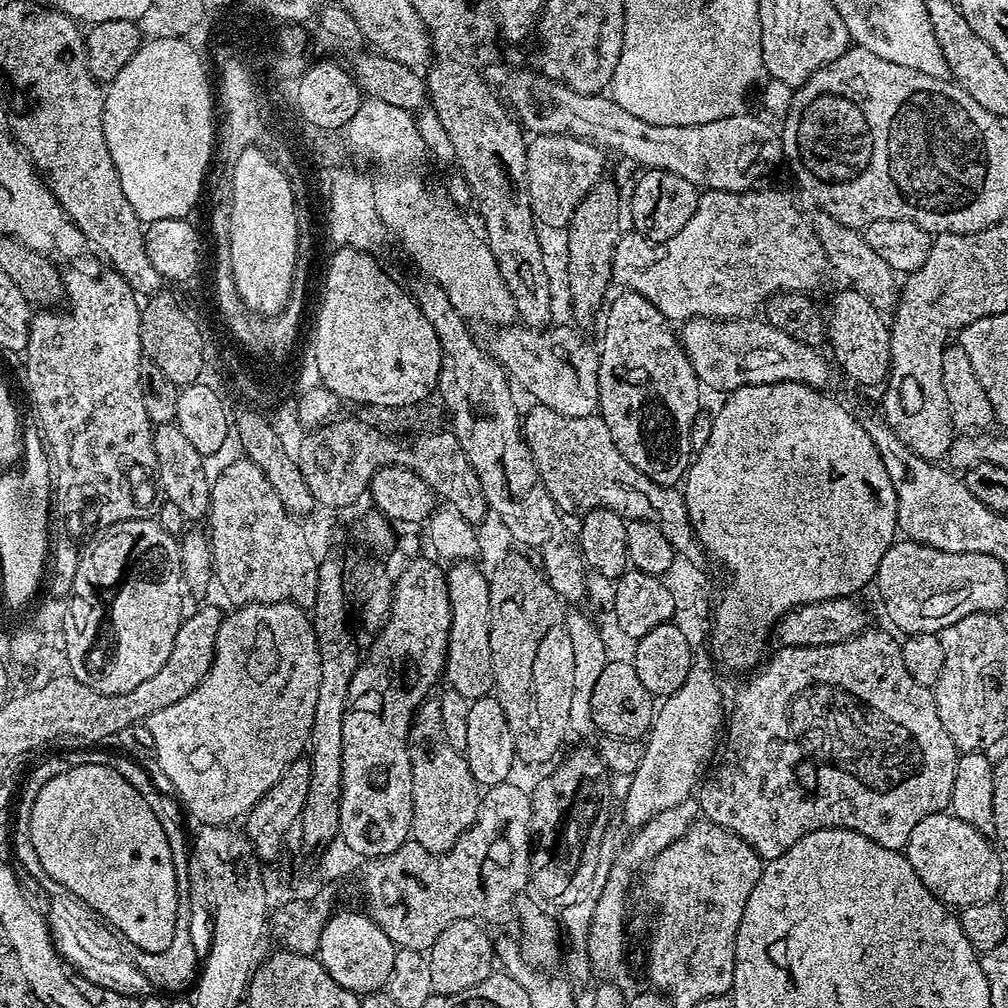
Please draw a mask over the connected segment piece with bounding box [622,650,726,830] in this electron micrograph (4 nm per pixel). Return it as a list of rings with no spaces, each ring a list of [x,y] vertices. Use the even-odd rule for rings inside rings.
[[[701,650],[693,655],[692,669],[690,674],[686,674],[686,682],[682,682],[672,696],[663,697],[661,704],[664,705],[655,709],[642,762],[631,777],[629,792],[622,803],[624,823],[629,829],[637,830],[650,824],[667,808],[689,799],[697,791],[709,767],[708,759],[717,755],[726,724],[726,708],[720,705],[720,684],[712,669],[713,657],[706,653]]]

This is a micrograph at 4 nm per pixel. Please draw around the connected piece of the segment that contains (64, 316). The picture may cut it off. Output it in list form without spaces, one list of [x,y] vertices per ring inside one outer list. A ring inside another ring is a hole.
[[[76,268],[73,272],[65,271],[64,295],[68,309],[61,310],[40,310],[35,313],[30,322],[30,334],[28,335],[28,347],[23,353],[24,359],[24,380],[27,383],[28,400],[32,403],[32,408],[36,411],[35,421],[39,428],[46,428],[47,434],[43,437],[47,449],[50,451],[51,461],[55,464],[55,471],[60,474],[70,474],[71,479],[81,480],[87,484],[96,484],[97,492],[100,492],[100,500],[104,509],[103,523],[105,525],[117,524],[123,520],[136,520],[136,504],[132,504],[132,496],[124,496],[120,492],[120,484],[125,484],[130,478],[128,472],[124,472],[124,460],[129,460],[132,464],[155,465],[156,455],[154,454],[154,442],[152,441],[152,429],[154,427],[152,419],[146,414],[146,406],[142,402],[142,386],[138,386],[138,374],[140,373],[140,361],[142,353],[140,351],[140,310],[141,301],[137,293],[132,291],[132,287],[126,283],[117,272],[105,270],[101,276],[91,276],[88,272]]]

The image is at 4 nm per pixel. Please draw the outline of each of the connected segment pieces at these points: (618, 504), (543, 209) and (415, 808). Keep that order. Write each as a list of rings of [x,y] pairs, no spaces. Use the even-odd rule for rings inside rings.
[[[536,404],[529,412],[523,413],[522,427],[524,440],[538,466],[538,474],[542,474],[542,482],[546,482],[546,490],[550,490],[550,498],[554,498],[561,513],[583,514],[595,508],[605,508],[614,510],[627,521],[654,522],[660,526],[662,534],[666,534],[666,539],[670,541],[670,546],[677,556],[690,558],[691,562],[695,564],[703,565],[705,563],[706,553],[690,522],[683,491],[679,487],[658,486],[658,482],[646,478],[646,474],[642,474],[642,470],[634,470],[634,466],[630,466],[630,462],[626,462],[626,458],[622,458],[622,450],[618,450],[618,446],[614,446],[614,438],[610,438],[610,430],[606,430],[606,422],[599,414],[570,418],[566,414],[558,414],[558,410],[550,410],[546,406]]]
[[[533,135],[527,145],[528,153],[523,171],[526,173],[528,201],[533,217],[543,227],[545,224],[548,228],[567,229],[570,218],[574,218],[574,210],[578,210],[578,202],[586,198],[595,184],[601,183],[605,153],[591,140],[583,140],[577,136]]]
[[[429,698],[416,709],[408,735],[412,775],[411,839],[431,852],[449,852],[462,834],[476,821],[482,803],[482,788],[466,762],[461,749],[450,746],[446,726],[442,726],[439,699]]]

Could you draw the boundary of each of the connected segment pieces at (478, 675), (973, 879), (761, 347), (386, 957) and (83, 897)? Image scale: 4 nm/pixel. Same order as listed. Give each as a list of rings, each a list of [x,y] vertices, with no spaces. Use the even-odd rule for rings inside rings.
[[[456,562],[446,572],[452,622],[443,679],[447,687],[458,690],[458,694],[470,702],[489,695],[494,688],[494,662],[490,654],[490,586],[486,572],[478,565],[476,562]]]
[[[948,810],[922,818],[922,822],[910,830],[910,838],[902,851],[910,866],[914,866],[914,874],[922,878],[922,886],[956,910],[996,900],[1006,882],[997,845],[985,833],[970,826],[970,822],[962,822],[962,818]]]
[[[695,316],[692,320],[683,321],[682,343],[684,352],[690,358],[690,366],[694,366],[694,374],[699,378],[701,385],[705,389],[713,388],[714,391],[720,392],[719,394],[733,392],[742,386],[762,386],[778,382],[798,382],[809,384],[817,390],[824,390],[832,380],[833,365],[828,365],[819,356],[821,353],[817,349],[798,342],[790,334],[782,334],[782,330],[774,330],[774,326],[770,326],[763,318],[713,320],[710,316]]]
[[[333,911],[332,917],[328,919],[320,939],[320,950],[318,959],[320,964],[346,990],[357,994],[367,994],[369,992],[379,992],[387,985],[390,978],[390,970],[394,970],[394,958],[396,957],[397,947],[392,943],[392,939],[372,921],[367,911],[360,912],[340,912]]]
[[[111,764],[68,766],[57,772],[54,778],[50,778],[50,782],[46,782],[46,786],[42,786],[38,790],[38,798],[34,798],[34,810],[28,817],[30,818],[30,838],[34,842],[34,851],[38,853],[38,862],[42,862],[42,870],[46,870],[46,874],[50,874],[50,878],[54,878],[54,882],[62,882],[62,886],[66,886],[66,890],[70,890],[72,897],[81,905],[91,909],[101,921],[111,925],[125,941],[128,939],[133,944],[131,946],[133,949],[141,952],[161,952],[166,950],[166,946],[170,946],[170,942],[174,942],[178,906],[182,903],[182,893],[176,888],[170,842],[166,842],[162,822],[158,822],[154,810],[150,810],[150,806],[146,806],[146,798],[142,798],[142,794],[138,794],[138,790],[134,790],[134,786],[130,786],[130,782],[126,782],[126,778],[122,778],[122,774],[118,774],[118,770],[114,770]]]

